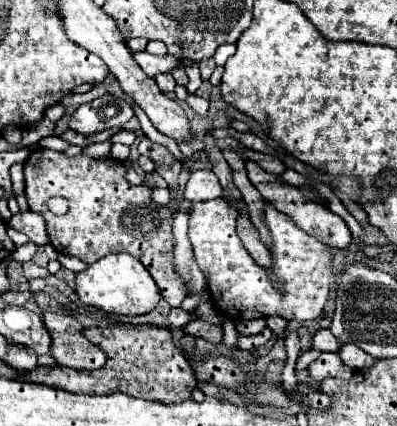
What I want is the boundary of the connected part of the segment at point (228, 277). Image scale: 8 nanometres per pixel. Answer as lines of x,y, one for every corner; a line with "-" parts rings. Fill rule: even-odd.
200,201
194,203
190,213
190,241
194,247
196,261
208,279
208,291
212,305
232,321
250,321
260,317
280,315
286,321
310,321
322,315
322,307
328,299
330,285
334,281
334,265
330,247
322,245
318,239
310,237
294,225
288,215
274,211
266,205
264,221
268,223
274,249
272,249
272,275
284,281
284,293
278,293
272,285
270,271
258,267
236,233
238,211
228,205
228,201

